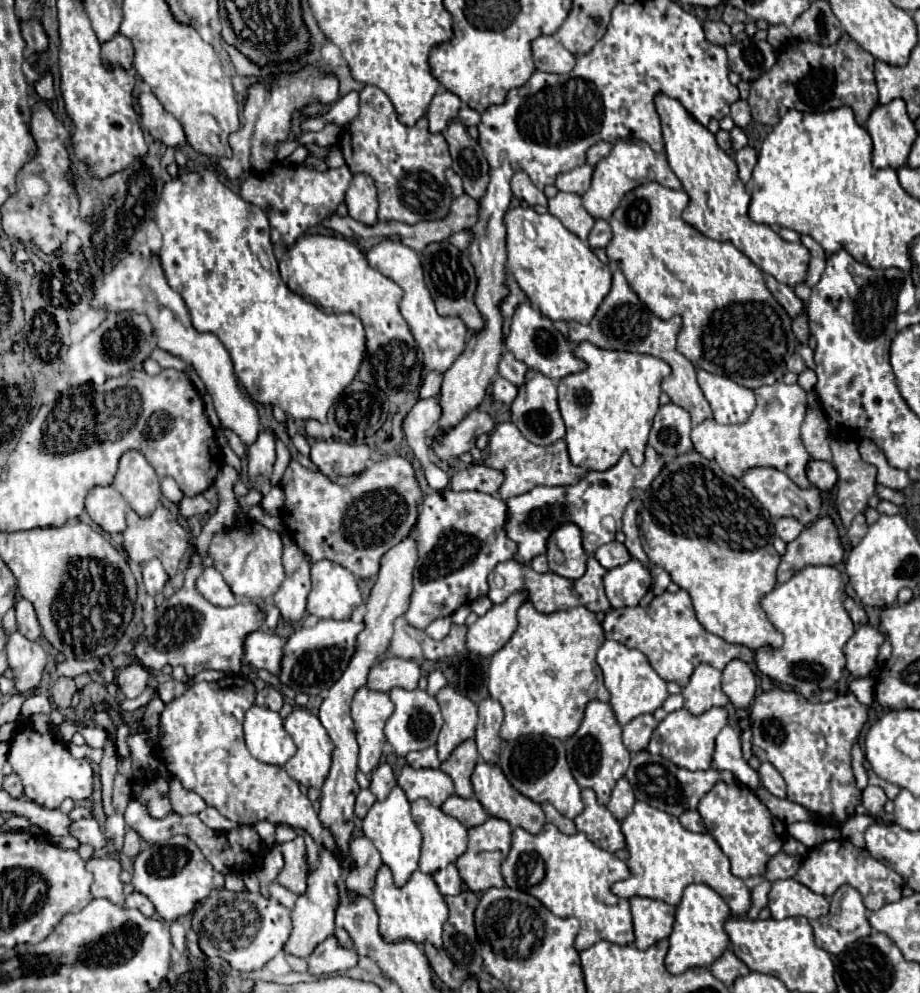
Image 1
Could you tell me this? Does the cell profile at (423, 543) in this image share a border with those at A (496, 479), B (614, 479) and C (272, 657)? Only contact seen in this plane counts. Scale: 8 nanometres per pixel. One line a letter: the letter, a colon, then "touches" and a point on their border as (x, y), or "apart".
A: touches (472, 490)
B: touches (506, 531)
C: apart

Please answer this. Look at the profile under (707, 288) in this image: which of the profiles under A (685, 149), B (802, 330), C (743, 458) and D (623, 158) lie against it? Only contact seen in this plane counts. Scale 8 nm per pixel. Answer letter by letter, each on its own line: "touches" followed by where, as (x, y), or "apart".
A: touches (716, 239)
B: touches (792, 330)
C: touches (767, 384)
D: touches (641, 185)

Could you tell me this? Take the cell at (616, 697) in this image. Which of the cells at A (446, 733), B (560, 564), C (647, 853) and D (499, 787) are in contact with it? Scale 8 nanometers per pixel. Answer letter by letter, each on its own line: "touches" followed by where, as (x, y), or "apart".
A: apart
B: apart
C: apart
D: apart

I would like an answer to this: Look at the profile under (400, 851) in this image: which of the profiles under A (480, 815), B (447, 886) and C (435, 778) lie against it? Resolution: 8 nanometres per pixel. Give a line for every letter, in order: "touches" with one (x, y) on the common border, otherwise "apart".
A: apart
B: apart
C: touches (404, 793)

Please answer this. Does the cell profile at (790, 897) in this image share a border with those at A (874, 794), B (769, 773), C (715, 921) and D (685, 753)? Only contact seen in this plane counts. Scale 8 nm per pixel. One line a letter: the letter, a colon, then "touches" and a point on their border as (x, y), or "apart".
A: apart
B: apart
C: apart
D: apart

